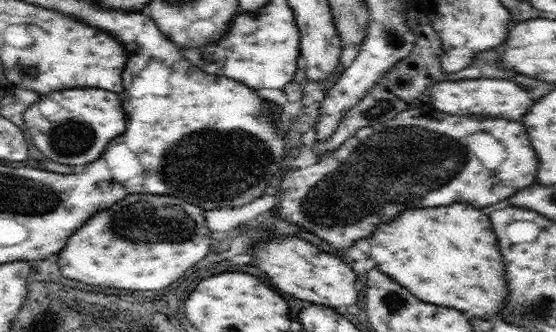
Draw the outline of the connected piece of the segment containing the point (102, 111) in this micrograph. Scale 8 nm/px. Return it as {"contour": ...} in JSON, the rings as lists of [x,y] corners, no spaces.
{"contour":[[[67,89],[49,93],[47,97],[41,97],[28,107],[23,119],[25,129],[43,156],[73,166],[76,171],[83,171],[88,163],[99,159],[99,155],[104,154],[107,143],[121,135],[127,123],[119,95],[107,89]]]}

